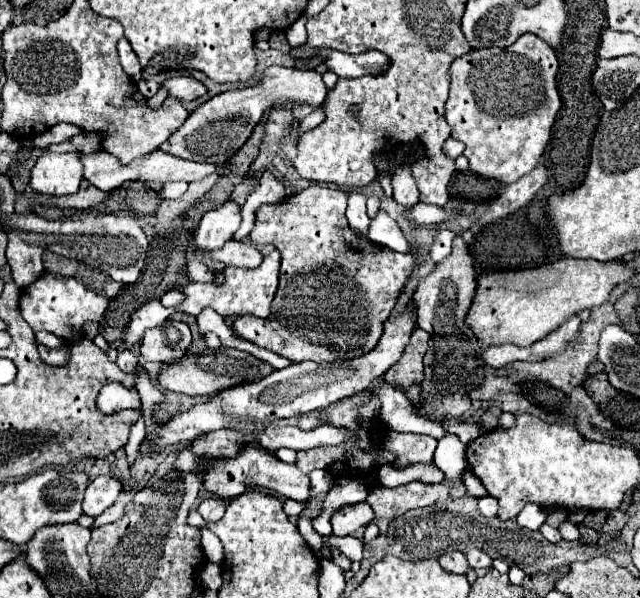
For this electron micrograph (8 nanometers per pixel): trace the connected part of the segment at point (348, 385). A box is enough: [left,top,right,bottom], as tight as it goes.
[135,314,415,454]

